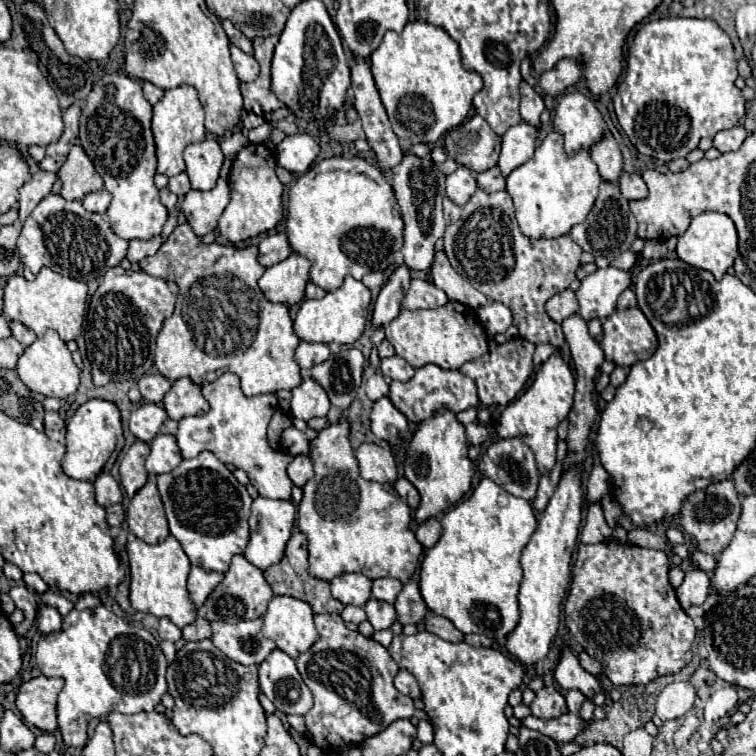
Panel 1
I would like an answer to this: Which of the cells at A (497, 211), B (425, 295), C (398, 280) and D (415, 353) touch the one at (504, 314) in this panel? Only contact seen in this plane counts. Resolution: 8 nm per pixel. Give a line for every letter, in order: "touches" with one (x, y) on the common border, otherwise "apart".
A: touches (505, 305)
B: apart
C: apart
D: touches (481, 324)

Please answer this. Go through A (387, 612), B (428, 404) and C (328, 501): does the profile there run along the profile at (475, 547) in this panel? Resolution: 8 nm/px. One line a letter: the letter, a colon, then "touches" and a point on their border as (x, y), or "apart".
A: apart
B: apart
C: touches (419, 562)

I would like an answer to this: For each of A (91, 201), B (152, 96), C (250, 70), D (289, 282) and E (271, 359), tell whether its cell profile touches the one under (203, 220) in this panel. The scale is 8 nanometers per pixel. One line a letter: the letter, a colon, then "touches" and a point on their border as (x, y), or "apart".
A: apart
B: apart
C: apart
D: apart
E: touches (192, 230)

